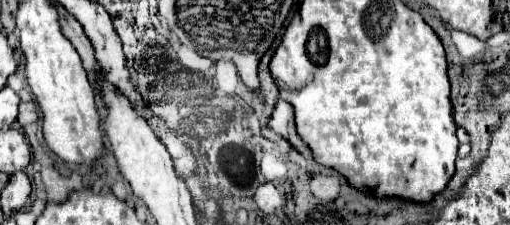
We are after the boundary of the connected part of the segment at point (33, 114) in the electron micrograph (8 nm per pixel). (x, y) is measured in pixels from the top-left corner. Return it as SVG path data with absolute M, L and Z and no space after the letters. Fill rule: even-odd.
M23 89L19 91L19 97L21 97L21 105L19 105L19 117L17 117L17 121L19 121L21 127L25 127L25 125L37 121L37 103Z

